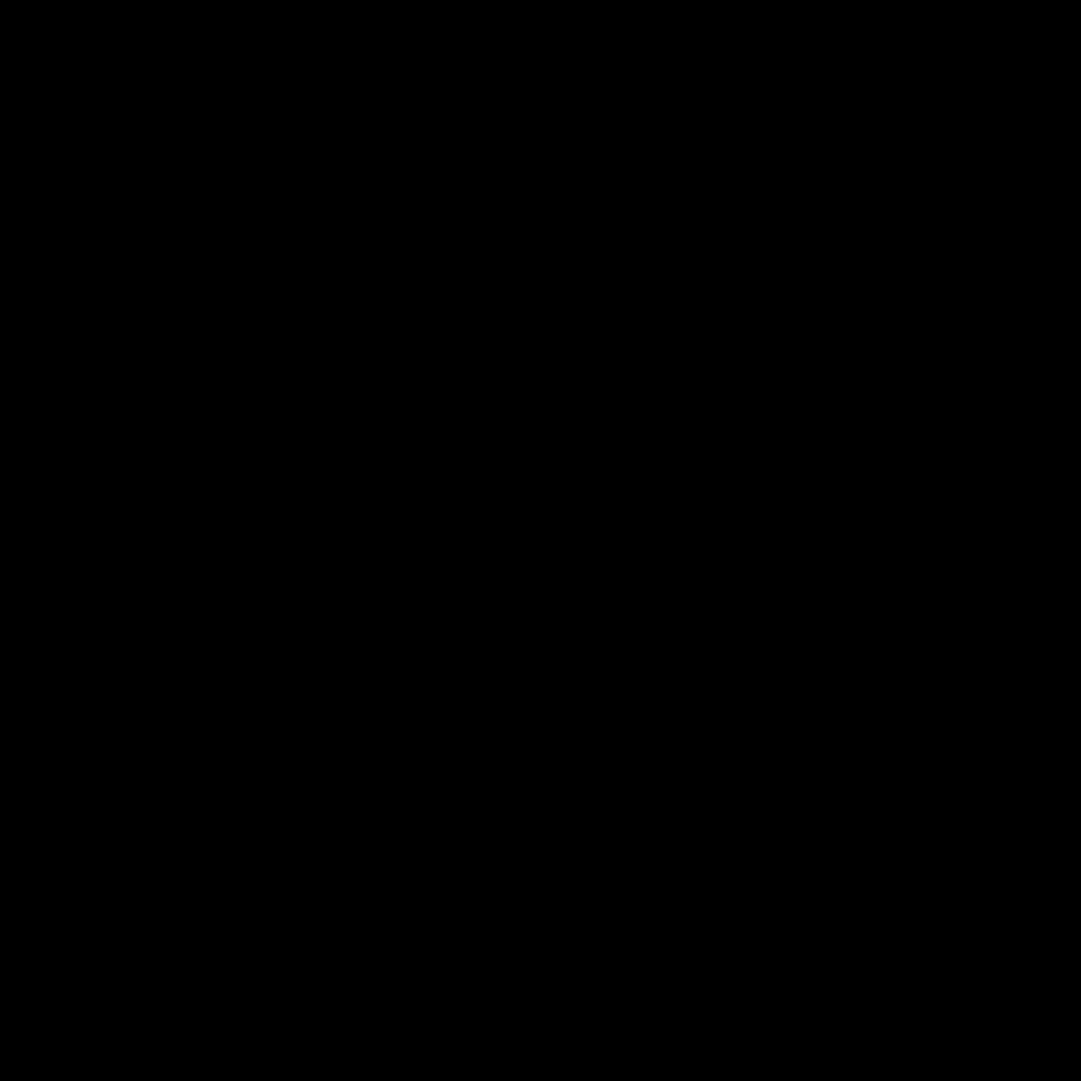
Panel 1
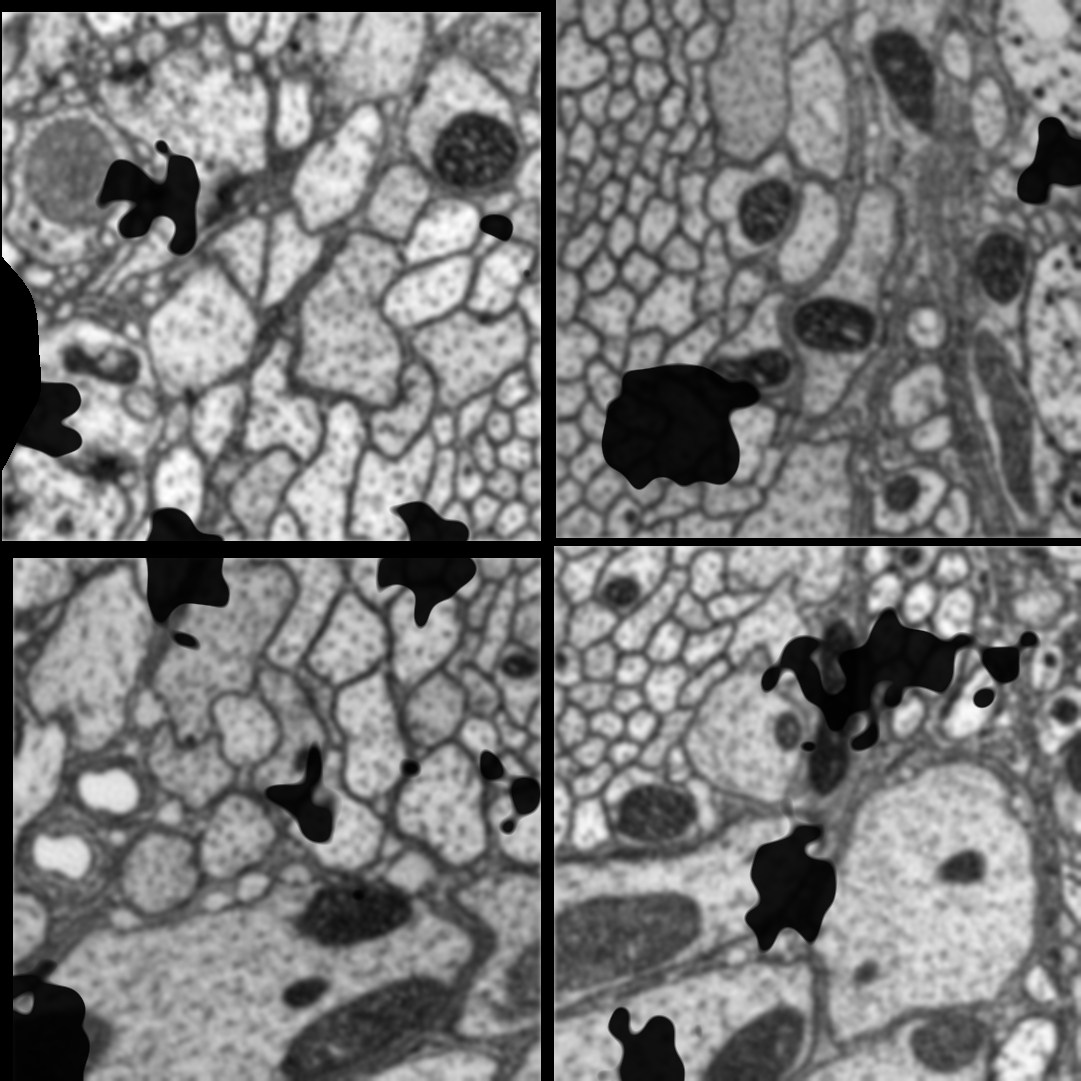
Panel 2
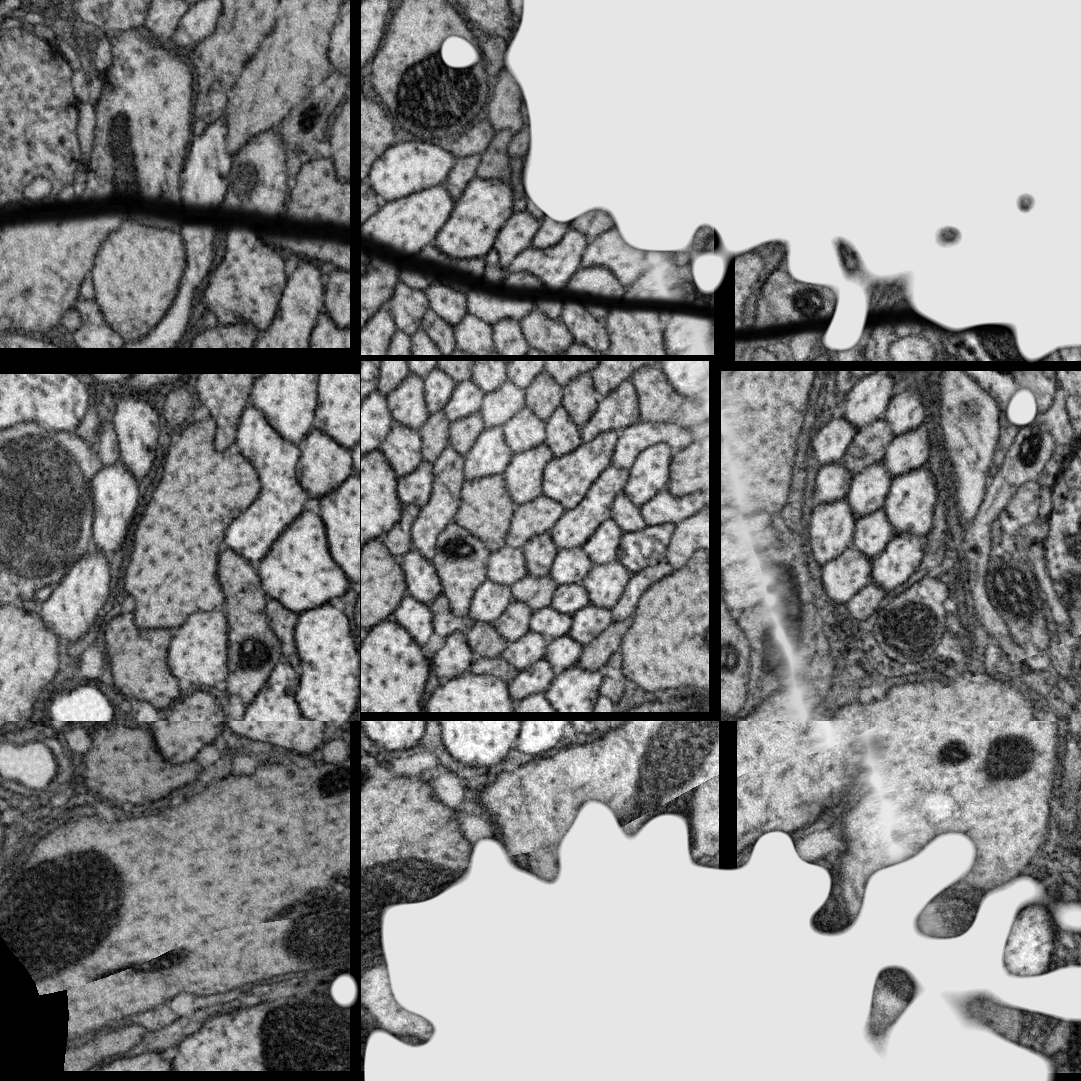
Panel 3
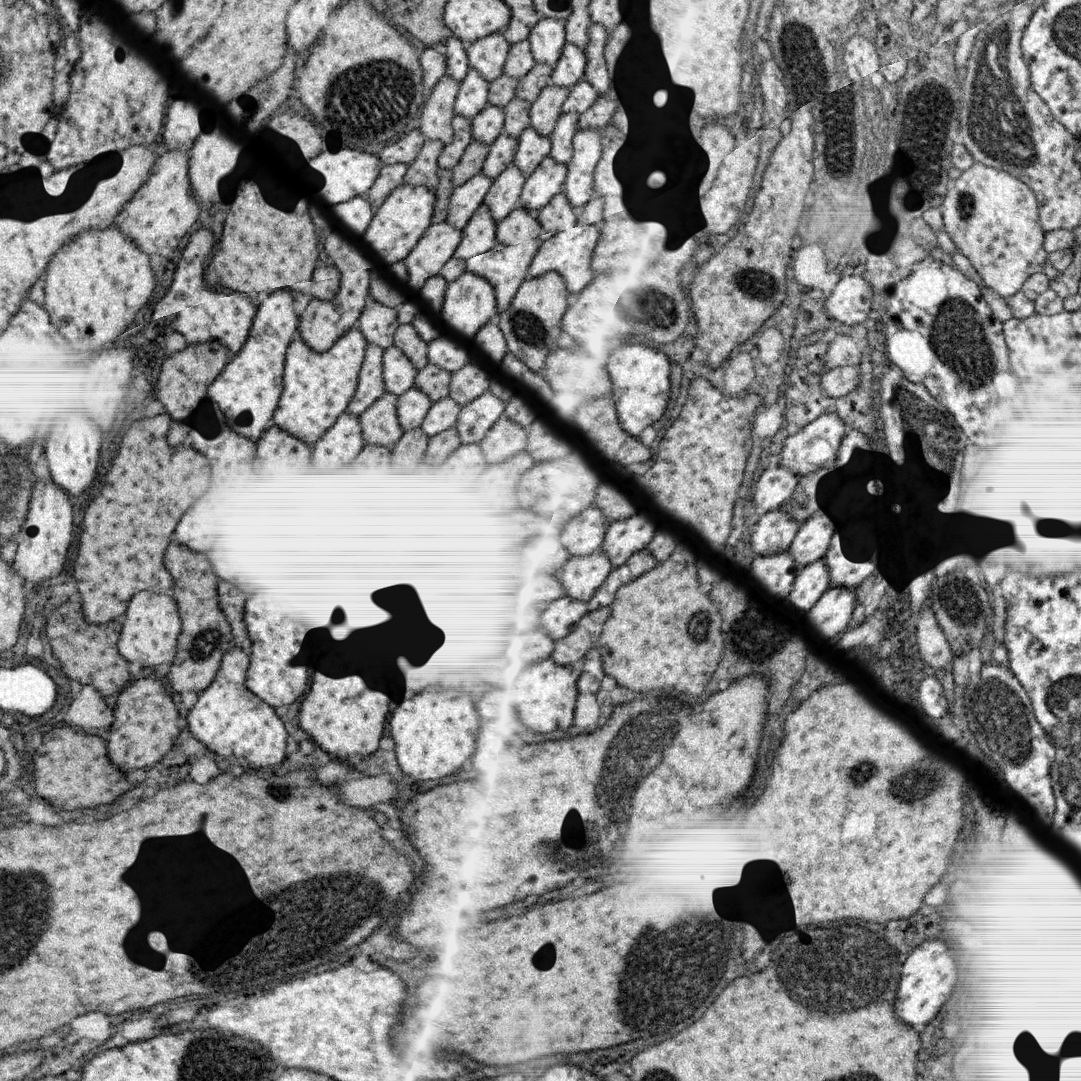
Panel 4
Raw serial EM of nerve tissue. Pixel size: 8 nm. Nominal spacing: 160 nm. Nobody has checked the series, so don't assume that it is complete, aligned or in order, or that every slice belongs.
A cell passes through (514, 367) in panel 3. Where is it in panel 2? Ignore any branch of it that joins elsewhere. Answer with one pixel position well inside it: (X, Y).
(592, 457)

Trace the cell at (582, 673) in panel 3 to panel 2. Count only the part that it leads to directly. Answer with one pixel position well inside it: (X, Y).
(647, 813)

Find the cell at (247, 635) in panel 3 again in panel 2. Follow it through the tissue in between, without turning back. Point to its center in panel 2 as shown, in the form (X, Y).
(290, 774)

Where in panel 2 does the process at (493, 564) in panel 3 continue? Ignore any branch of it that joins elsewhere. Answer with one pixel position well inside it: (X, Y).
(562, 665)

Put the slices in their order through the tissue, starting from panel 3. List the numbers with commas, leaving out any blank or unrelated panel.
3, 4, 2

